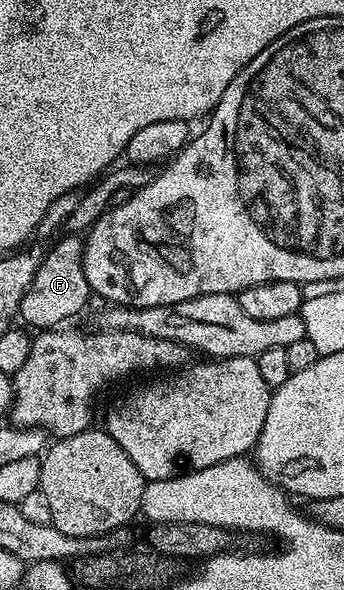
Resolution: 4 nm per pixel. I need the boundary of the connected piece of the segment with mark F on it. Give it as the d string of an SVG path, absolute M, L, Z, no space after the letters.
M63 236L55 244L51 251L48 249L44 253L41 264L33 276L33 284L29 284L19 305L18 317L24 318L29 325L36 326L34 329L39 332L70 323L67 321L74 314L81 313L86 308L87 301L92 301L93 298L89 280L85 280L83 267L84 239L79 236Z

